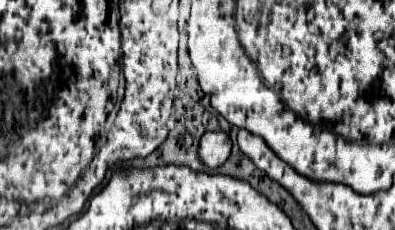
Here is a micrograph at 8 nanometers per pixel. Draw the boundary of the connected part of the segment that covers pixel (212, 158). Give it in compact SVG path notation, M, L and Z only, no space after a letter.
M209 131L209 133L205 133L201 137L199 157L211 169L225 163L229 153L231 153L231 139L229 139L229 135L225 131Z

